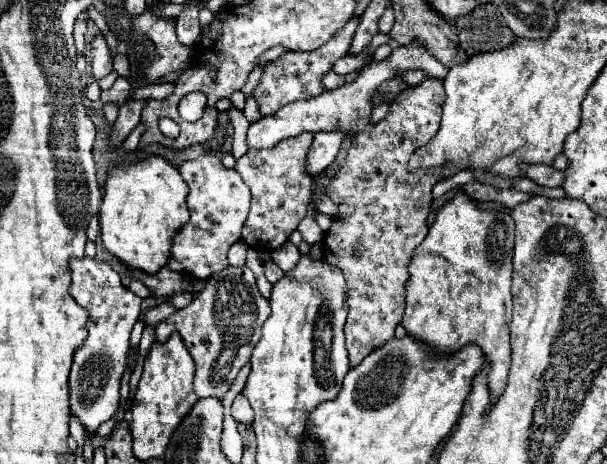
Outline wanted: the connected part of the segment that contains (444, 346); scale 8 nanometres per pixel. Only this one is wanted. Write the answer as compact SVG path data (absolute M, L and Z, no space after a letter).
M457 190L455 196L439 208L435 222L429 228L427 238L415 250L409 262L409 280L405 284L405 330L423 340L435 352L453 352L465 344L479 344L485 360L491 360L489 388L493 396L499 396L507 382L511 366L511 340L509 324L513 316L511 300L511 254L513 254L515 222L511 210L485 210L467 192Z

